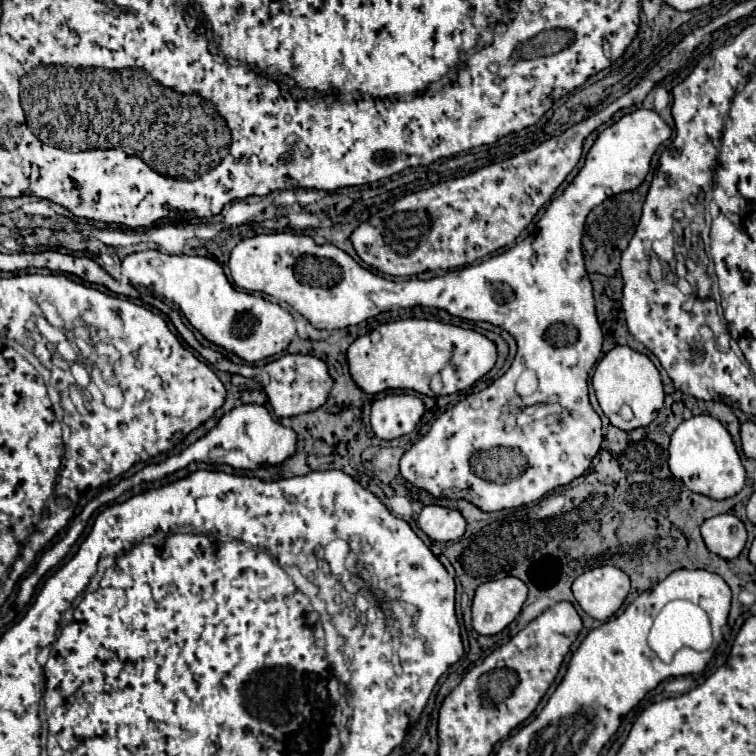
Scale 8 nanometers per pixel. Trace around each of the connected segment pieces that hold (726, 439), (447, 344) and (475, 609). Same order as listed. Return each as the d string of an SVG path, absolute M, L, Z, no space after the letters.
M696 415L688 421L682 421L670 437L670 471L676 479L680 479L690 491L706 495L710 499L728 499L742 491L746 473L736 451L736 445L726 431L726 427L710 417L710 415Z
M406 319L384 323L376 327L376 331L380 333L380 341L372 341L370 335L362 335L346 353L350 375L364 393L412 389L416 393L430 395L430 377L440 371L444 377L444 395L450 395L476 383L496 363L496 345L490 339L456 325L428 319Z
M504 577L488 581L476 589L472 601L472 627L480 635L496 635L510 625L528 595L524 581L516 577Z

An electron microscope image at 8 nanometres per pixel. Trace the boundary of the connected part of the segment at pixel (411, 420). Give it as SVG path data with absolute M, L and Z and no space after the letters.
M410 393L386 395L372 403L370 425L378 439L396 439L414 431L424 415L424 403Z

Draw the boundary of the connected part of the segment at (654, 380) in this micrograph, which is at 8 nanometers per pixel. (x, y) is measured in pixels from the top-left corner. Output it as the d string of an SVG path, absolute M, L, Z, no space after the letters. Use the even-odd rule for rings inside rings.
M628 345L614 347L612 351L608 351L604 355L604 359L594 369L592 387L596 391L596 399L598 399L604 415L610 419L610 423L614 427L618 427L622 431L632 431L632 429L650 425L664 405L664 389L662 389L660 371L646 355L630 349ZM624 405L632 407L632 411L634 411L632 421L626 421L620 415L620 409Z

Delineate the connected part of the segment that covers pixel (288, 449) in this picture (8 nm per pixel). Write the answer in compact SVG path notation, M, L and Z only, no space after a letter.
M256 403L240 405L240 407L234 407L230 413L224 413L224 415L220 417L220 421L216 423L216 427L214 427L210 433L206 433L202 439L198 439L196 443L192 443L192 445L190 445L188 449L184 449L182 453L172 455L172 457L168 457L168 459L164 459L164 461L158 461L158 463L148 463L144 469L140 469L138 473L134 473L130 479L122 479L122 481L116 483L116 487L108 487L108 489L102 491L98 497L94 497L94 499L82 509L82 513L74 517L74 521L72 521L72 525L68 527L66 535L64 535L56 545L52 545L50 549L46 549L46 551L42 553L40 561L38 561L36 567L34 567L34 573L30 573L26 579L22 579L22 583L20 583L20 587L18 587L18 593L16 593L16 607L22 611L22 609L30 603L30 597L32 597L34 587L38 585L38 581L40 581L52 567L56 567L56 565L66 557L66 553L70 551L70 547L76 543L76 539L78 539L80 533L84 531L86 521L90 519L90 515L92 515L100 505L110 503L114 495L120 497L126 489L142 483L142 481L162 479L162 477L166 477L166 475L170 475L170 473L186 467L186 465L192 463L192 461L208 461L208 451L210 451L212 447L216 447L216 445L224 445L224 451L226 451L226 455L218 459L220 463L226 463L226 465L230 465L230 467L234 467L234 469L256 469L256 467L260 467L260 465L278 465L278 463L282 463L286 457L290 457L290 455L296 451L296 433L294 433L292 429L284 427L282 423L274 421L272 415L268 413L268 409L262 407L262 405L256 405Z

